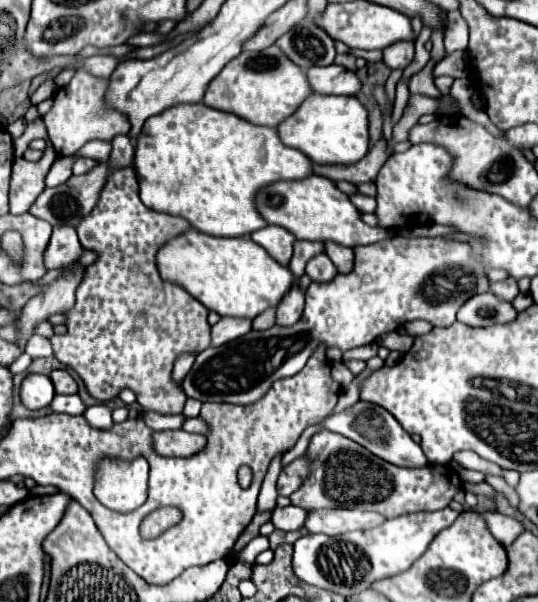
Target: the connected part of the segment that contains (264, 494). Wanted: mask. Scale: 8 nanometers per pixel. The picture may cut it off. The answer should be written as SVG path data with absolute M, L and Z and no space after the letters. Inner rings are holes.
M276 455L268 467L267 474L263 480L261 490L258 495L258 511L272 511L277 506L276 499L278 497L278 493L276 489L276 482L282 469L281 459L282 455Z

